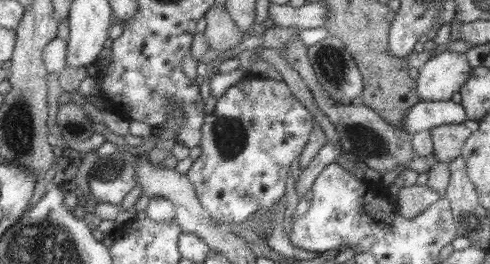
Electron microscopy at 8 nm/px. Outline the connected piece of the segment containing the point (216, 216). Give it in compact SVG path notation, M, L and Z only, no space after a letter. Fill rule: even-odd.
M271 78L261 79L242 79L236 81L233 85L230 85L225 93L221 94L221 97L216 99L213 111L209 114L204 115L203 123L200 127L200 142L199 147L201 149L201 155L193 160L189 170L185 174L185 177L191 181L193 185L195 196L200 202L200 205L209 214L211 219L219 224L221 227L226 227L229 224L238 225L246 222L249 215L253 215L255 211L259 209L269 209L273 205L277 205L277 202L283 199L285 193L285 182L287 181L287 171L291 165L291 161L295 157L299 157L305 143L307 143L307 137L311 133L311 127L313 127L312 117L310 113L299 103L299 100L290 92L290 89L285 85L283 81L273 80Z

